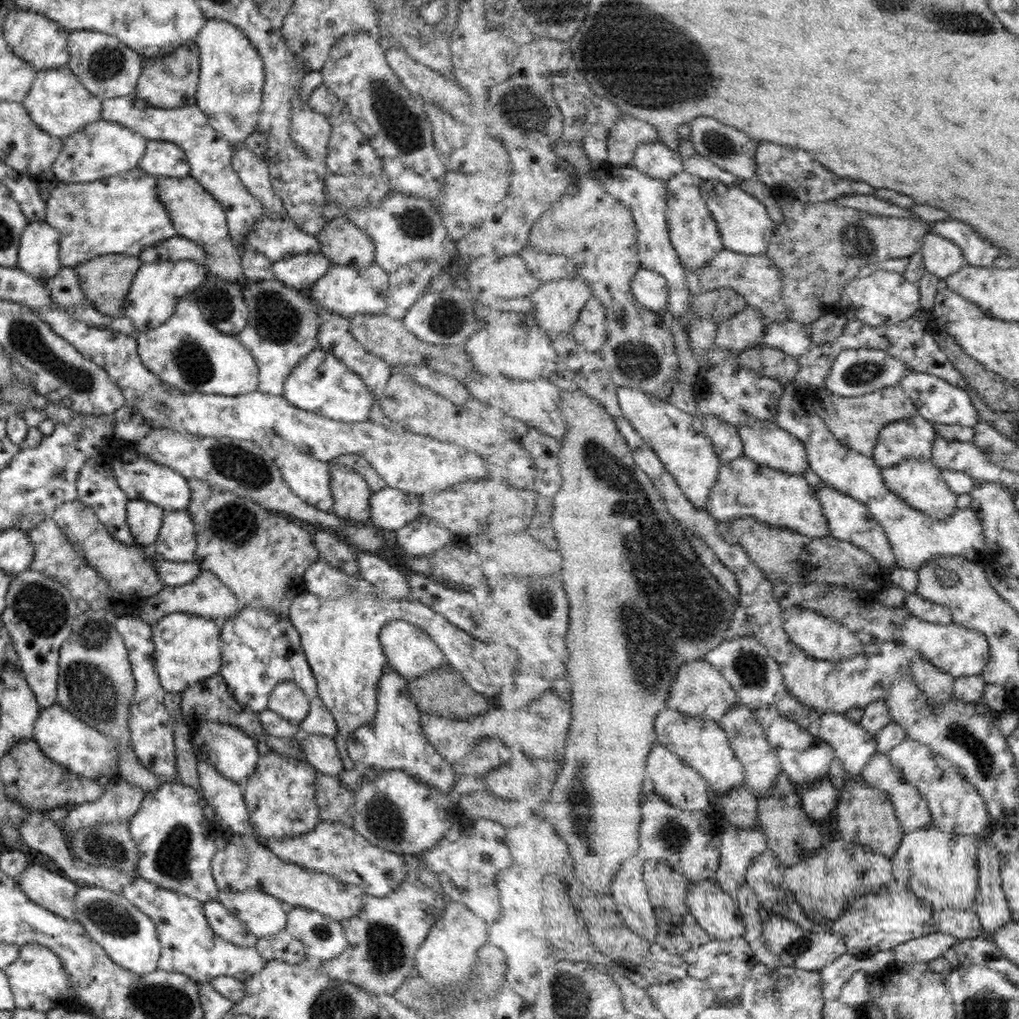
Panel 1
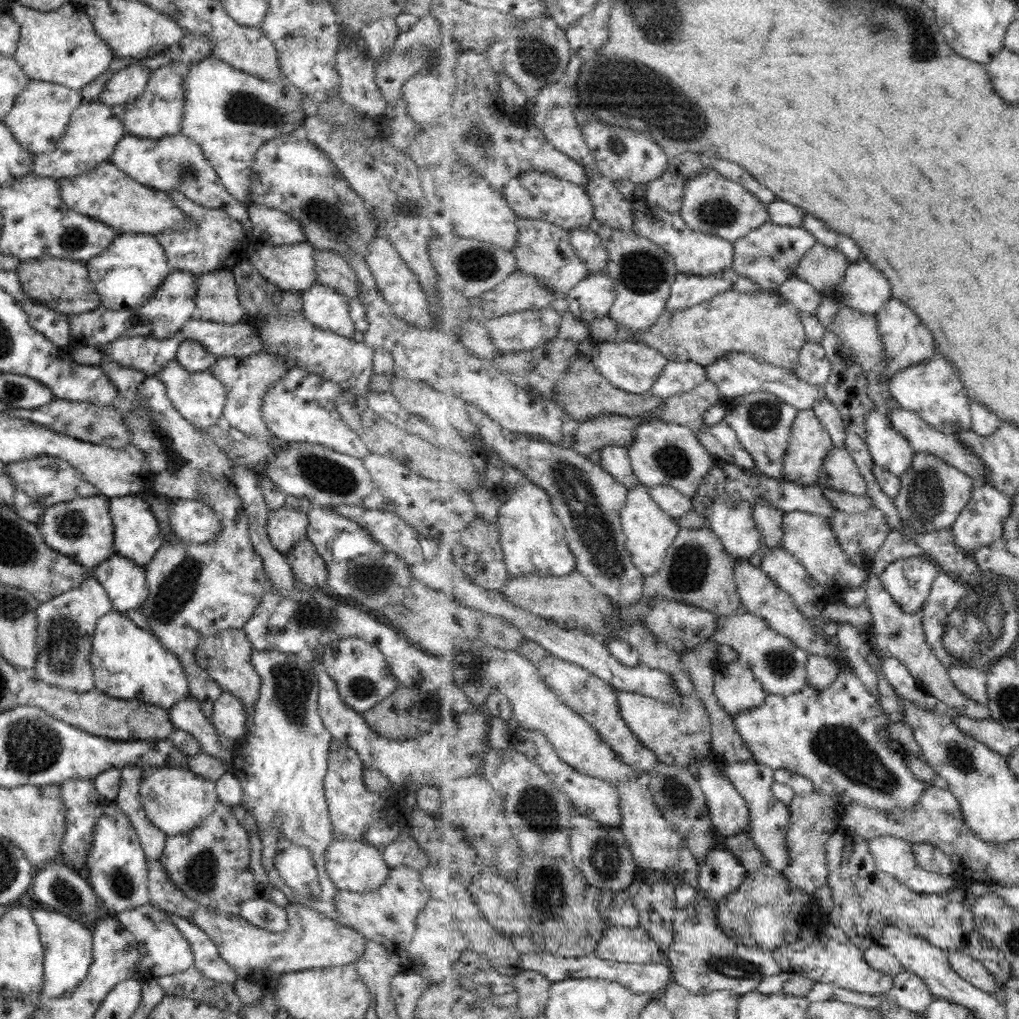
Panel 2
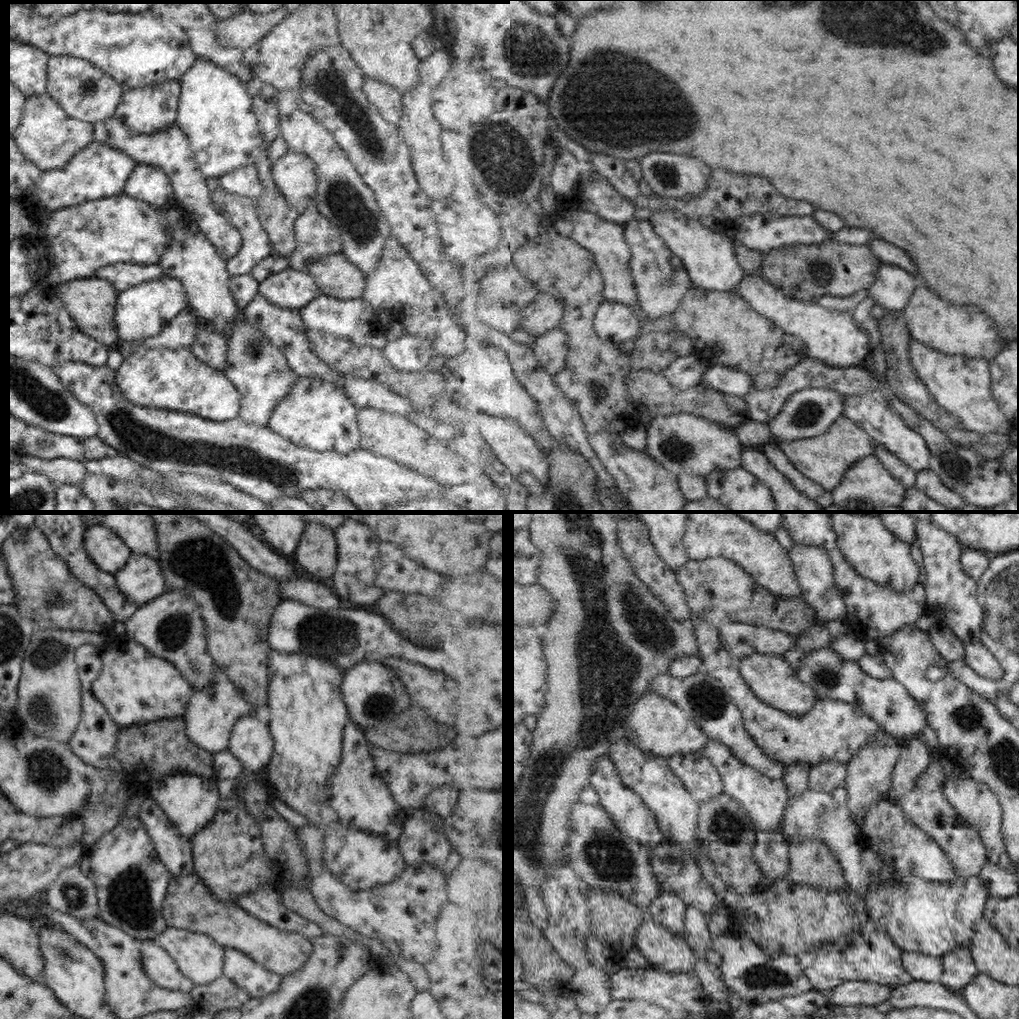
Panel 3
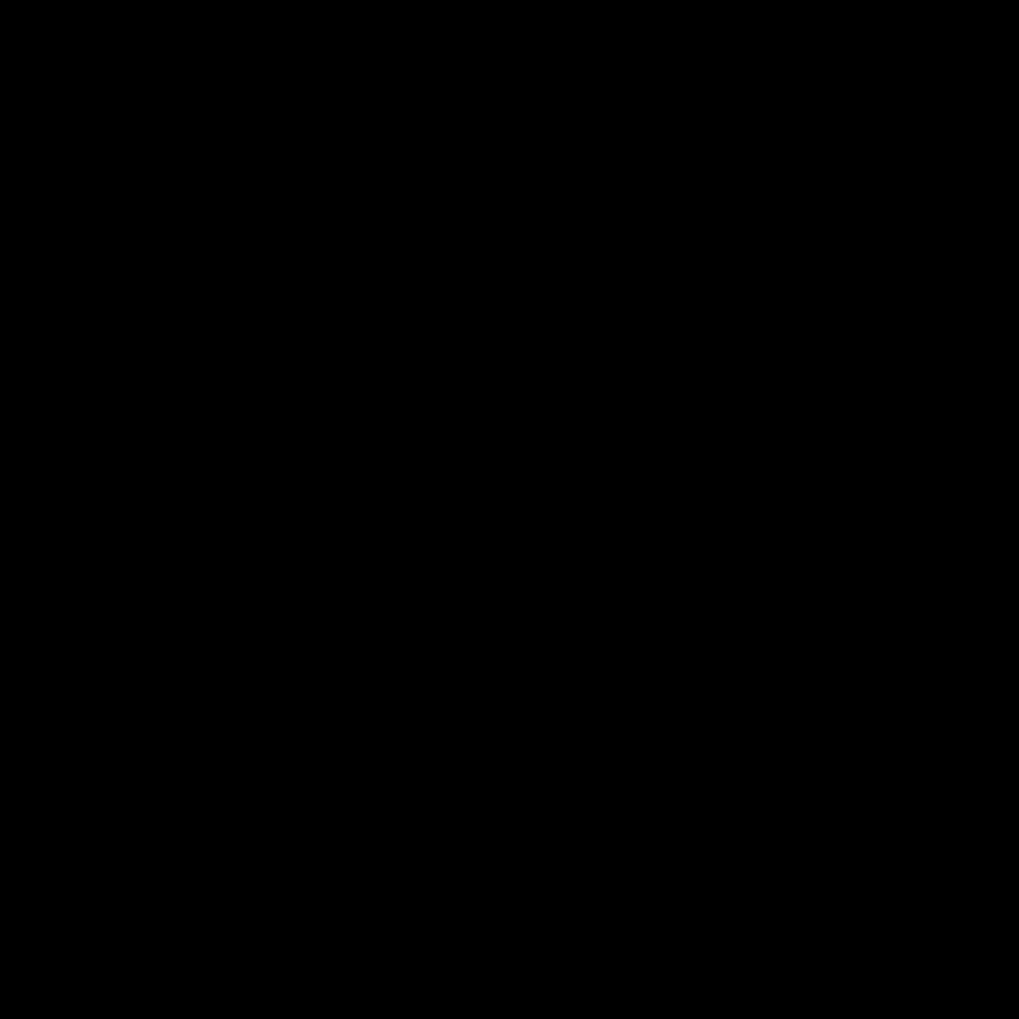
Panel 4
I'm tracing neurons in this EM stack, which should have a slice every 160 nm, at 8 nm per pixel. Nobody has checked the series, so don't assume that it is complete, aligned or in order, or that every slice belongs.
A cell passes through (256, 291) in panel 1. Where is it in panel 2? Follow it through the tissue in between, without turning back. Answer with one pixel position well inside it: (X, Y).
(246, 380)

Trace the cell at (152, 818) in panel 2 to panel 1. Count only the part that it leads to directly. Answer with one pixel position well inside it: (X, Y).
(234, 754)

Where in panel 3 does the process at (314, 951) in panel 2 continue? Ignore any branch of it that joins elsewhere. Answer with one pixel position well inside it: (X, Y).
(188, 904)

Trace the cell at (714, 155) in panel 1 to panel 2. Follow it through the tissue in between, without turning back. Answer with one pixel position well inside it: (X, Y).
(623, 154)

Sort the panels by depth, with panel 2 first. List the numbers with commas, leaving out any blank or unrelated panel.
2, 3, 1

